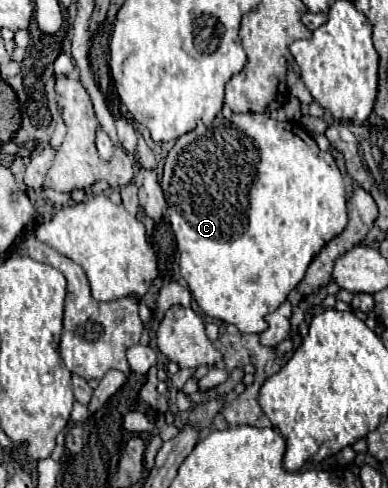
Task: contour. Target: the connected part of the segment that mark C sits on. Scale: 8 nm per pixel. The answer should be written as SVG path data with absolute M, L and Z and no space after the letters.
M235 114L229 122L221 118L217 124L223 128L223 132L215 132L215 120L207 128L199 124L193 132L181 136L177 144L171 148L165 160L165 172L161 178L161 188L165 192L167 208L169 208L169 222L175 232L177 248L179 248L179 266L181 276L187 280L191 296L201 306L201 310L217 320L223 320L227 324L235 324L241 332L247 334L261 334L267 328L265 316L275 312L289 296L289 292L303 280L307 266L315 258L315 254L337 234L343 232L347 226L347 208L345 208L345 186L341 172L329 152L323 152L317 148L315 140L307 134L307 130L297 122L277 122L269 118L267 114Z

